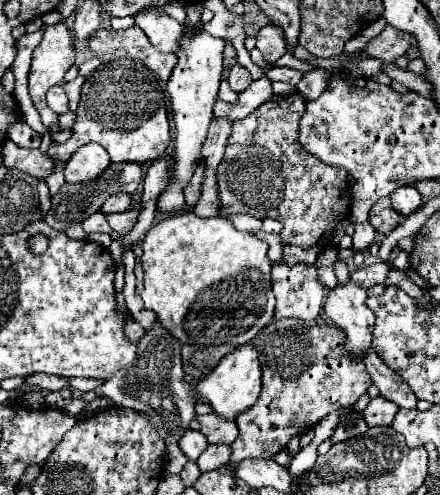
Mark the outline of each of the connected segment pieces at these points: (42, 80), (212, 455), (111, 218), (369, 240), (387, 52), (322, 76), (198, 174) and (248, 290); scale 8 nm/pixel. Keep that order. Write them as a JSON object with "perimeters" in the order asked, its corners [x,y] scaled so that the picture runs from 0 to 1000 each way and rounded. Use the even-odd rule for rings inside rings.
{"perimeters":[[[[136,42],[127,51],[100,51],[95,83],[77,99],[77,115],[73,115],[64,184],[68,184],[68,196],[73,196],[73,204],[77,204],[77,212],[82,212],[86,228],[91,228],[91,240],[95,240],[105,261],[114,261],[118,253],[132,248],[132,232],[118,220],[109,220],[109,212],[105,212],[105,184],[145,164],[145,147],[168,131],[168,123],[173,123],[173,99],[168,99],[168,75],[164,75],[164,67],[155,59],[155,46]]],[[[500,895],[500,899],[473,899],[445,935],[455,952],[482,952],[495,939],[509,939],[518,927],[523,927],[523,899]]],[[[309,410],[295,418],[295,426],[282,426],[282,430],[264,430],[264,434],[241,434],[255,467],[264,467],[268,475],[286,475],[300,467],[300,459],[309,455],[314,446],[314,430],[323,426],[325,410]]],[[[836,446],[832,451],[814,451],[809,467],[800,475],[800,483],[805,483],[805,499],[800,503],[805,507],[832,507],[850,491],[850,479],[855,479],[855,467]]],[[[877,51],[873,63],[868,63],[859,75],[850,75],[850,79],[832,91],[827,103],[832,103],[841,115],[868,119],[868,123],[877,123],[877,127],[891,127],[891,123],[900,123],[905,115],[914,115],[914,111],[927,103],[932,83],[936,83],[936,75],[932,75],[927,67],[914,67],[914,63],[895,59],[891,51]]],[[[736,139],[700,143],[695,156],[677,168],[677,184],[686,184],[686,192],[695,196],[695,204],[723,200],[727,188],[741,180],[741,156],[745,156],[745,147]]],[[[455,321],[450,333],[445,333],[445,341],[441,341],[436,362],[427,366],[427,374],[423,374],[423,382],[418,382],[423,414],[445,414],[445,410],[450,410],[455,382],[459,382],[459,366],[464,366],[464,341],[468,341],[468,333],[459,333],[459,321]]],[[[405,430],[359,446],[332,471],[323,491],[327,588],[323,604],[332,624],[350,628],[373,665],[395,677],[414,697],[559,697],[582,673],[623,640],[623,592],[614,584],[614,523],[605,487],[541,467],[509,438],[459,442],[441,430]]]]}

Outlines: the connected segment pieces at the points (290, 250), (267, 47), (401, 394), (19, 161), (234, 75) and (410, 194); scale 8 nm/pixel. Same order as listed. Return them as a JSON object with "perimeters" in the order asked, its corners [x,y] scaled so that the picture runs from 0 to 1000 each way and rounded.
{"perimeters":[[[[682,188],[655,196],[623,196],[573,224],[550,244],[536,244],[527,257],[527,273],[514,293],[509,321],[491,341],[495,366],[495,406],[500,418],[518,430],[577,430],[595,438],[627,438],[627,446],[650,451],[641,463],[641,499],[645,527],[655,535],[673,531],[718,531],[723,515],[745,499],[764,446],[795,426],[791,410],[791,349],[773,337],[750,337],[686,301],[677,285],[677,244],[686,236],[686,220],[695,220],[691,196]]],[[[605,51],[586,63],[582,71],[586,87],[582,99],[595,103],[600,119],[609,127],[627,127],[655,99],[650,99],[650,75],[641,67],[641,59],[632,59],[632,51]]],[[[850,705],[832,709],[827,721],[827,737],[850,770],[850,778],[864,786],[864,798],[886,806],[891,814],[900,814],[914,826],[941,826],[945,822],[945,802],[936,794],[936,786],[923,778],[923,770],[914,770],[914,762],[895,749],[886,749],[882,737],[868,733],[868,725],[859,725]]],[[[23,281],[5,297],[9,333],[23,341],[45,341],[86,362],[105,362],[123,345],[118,321],[109,321],[91,301],[50,301]]],[[[532,131],[527,139],[523,139],[523,147],[518,147],[518,164],[523,164],[523,180],[527,184],[555,184],[568,168],[573,168],[573,156],[568,156],[568,147],[550,135],[550,131]]],[[[905,378],[891,394],[886,394],[891,418],[909,430],[909,434],[932,434],[950,422],[959,398],[941,378]]]]}

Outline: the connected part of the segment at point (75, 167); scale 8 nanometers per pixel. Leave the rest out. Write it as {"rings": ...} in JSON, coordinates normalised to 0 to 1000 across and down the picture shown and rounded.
{"rings":[[[223,289],[186,293],[145,337],[150,370],[173,370],[173,374],[214,370],[232,354],[232,345],[245,341],[250,329],[255,325],[232,293]]]}

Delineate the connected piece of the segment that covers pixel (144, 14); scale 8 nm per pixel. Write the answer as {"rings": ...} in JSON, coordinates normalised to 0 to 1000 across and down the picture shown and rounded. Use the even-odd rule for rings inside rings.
{"rings":[[[332,14],[305,30],[309,51],[332,67],[341,87],[368,103],[386,107],[405,99],[405,83],[414,75],[418,55],[391,38],[382,26],[355,18],[355,14]]]}

